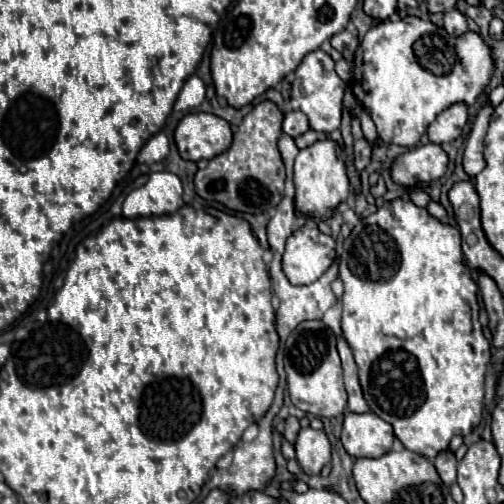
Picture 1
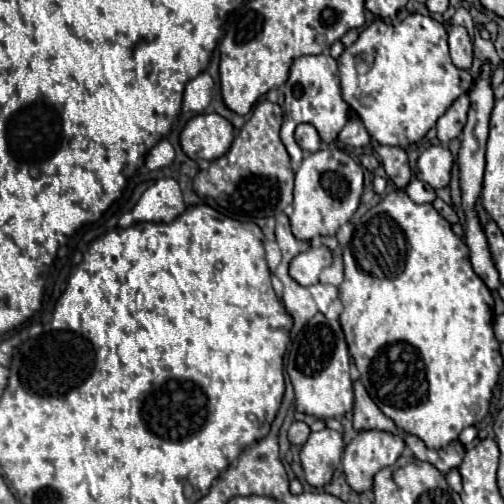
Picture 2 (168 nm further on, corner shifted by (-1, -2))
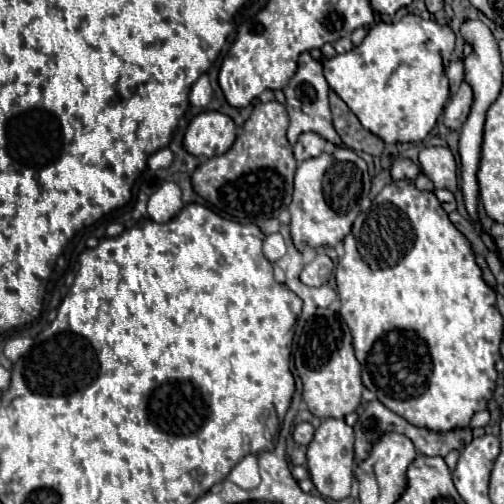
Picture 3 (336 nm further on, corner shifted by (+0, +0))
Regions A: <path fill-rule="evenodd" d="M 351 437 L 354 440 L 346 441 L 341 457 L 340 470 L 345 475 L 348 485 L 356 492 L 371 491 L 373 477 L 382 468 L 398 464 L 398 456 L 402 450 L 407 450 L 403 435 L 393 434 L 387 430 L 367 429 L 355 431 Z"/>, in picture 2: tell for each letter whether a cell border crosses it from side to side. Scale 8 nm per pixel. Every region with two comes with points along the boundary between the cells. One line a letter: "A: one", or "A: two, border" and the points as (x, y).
A: one

